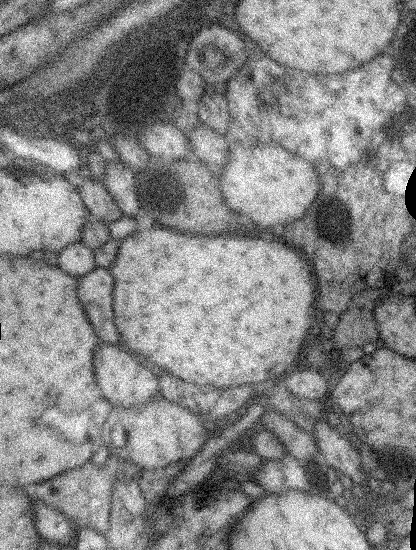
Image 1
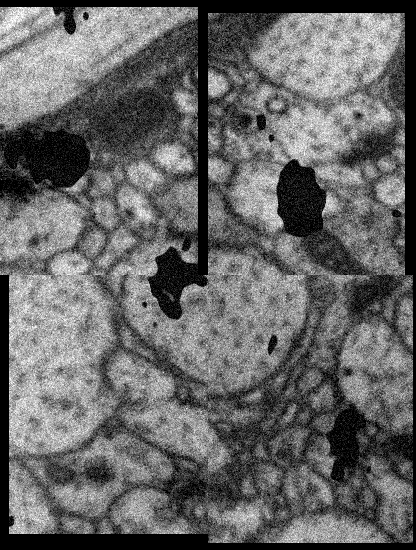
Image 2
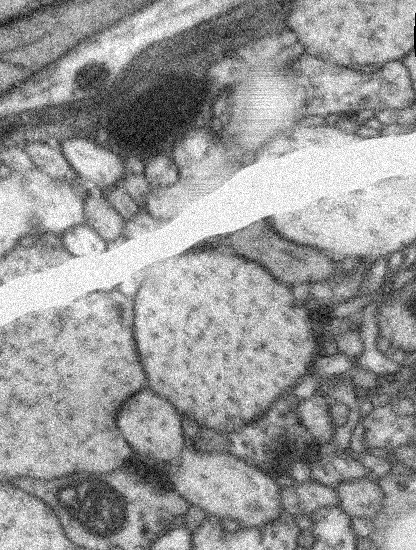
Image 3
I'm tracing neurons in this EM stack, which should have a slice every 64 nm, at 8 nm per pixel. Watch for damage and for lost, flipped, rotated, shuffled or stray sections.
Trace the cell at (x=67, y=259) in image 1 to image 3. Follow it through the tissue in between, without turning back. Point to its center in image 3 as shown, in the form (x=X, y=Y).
(x=85, y=243)

